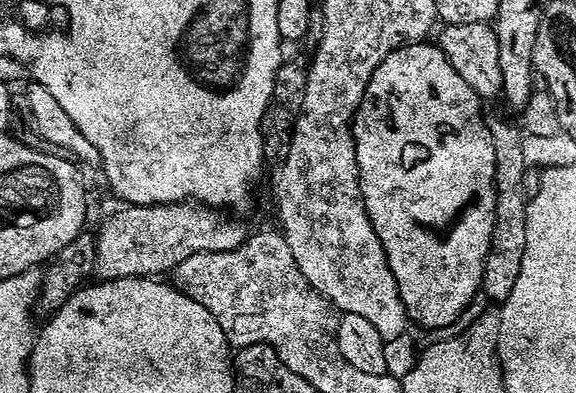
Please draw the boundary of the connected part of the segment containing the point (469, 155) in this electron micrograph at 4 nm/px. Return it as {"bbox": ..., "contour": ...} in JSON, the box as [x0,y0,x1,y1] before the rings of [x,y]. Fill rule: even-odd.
{"bbox":[354,42,497,330],"contour":[[[419,42],[406,44],[402,48],[392,50],[380,66],[372,74],[368,86],[364,90],[364,98],[354,111],[354,145],[356,146],[356,162],[358,163],[358,181],[364,198],[364,206],[372,226],[382,243],[388,266],[398,283],[398,293],[402,304],[406,307],[406,315],[411,321],[423,324],[423,329],[429,330],[448,326],[458,320],[458,316],[474,300],[482,286],[482,268],[489,250],[489,240],[492,238],[493,220],[496,214],[497,192],[494,189],[494,152],[493,138],[486,125],[487,117],[482,114],[483,101],[452,70],[452,62],[434,42]]]}

